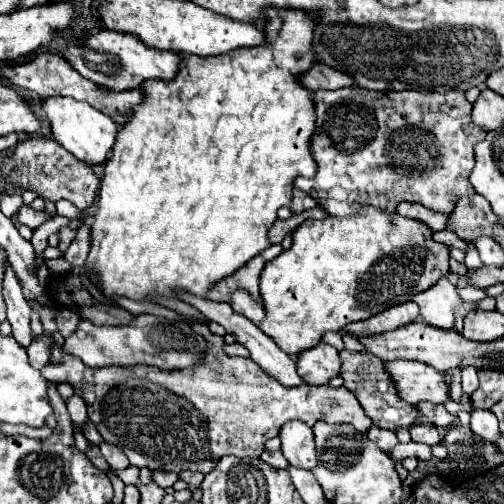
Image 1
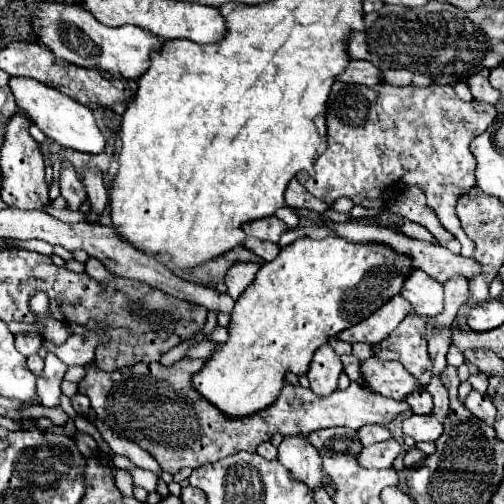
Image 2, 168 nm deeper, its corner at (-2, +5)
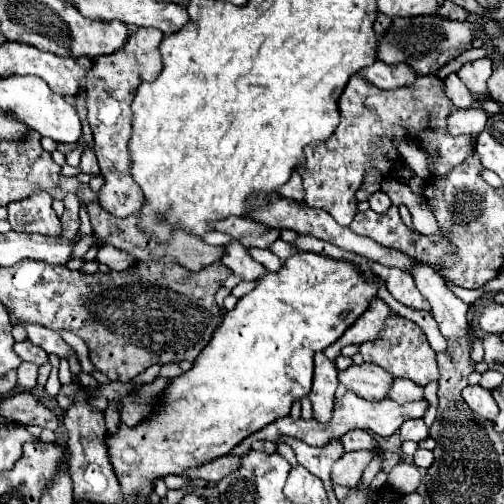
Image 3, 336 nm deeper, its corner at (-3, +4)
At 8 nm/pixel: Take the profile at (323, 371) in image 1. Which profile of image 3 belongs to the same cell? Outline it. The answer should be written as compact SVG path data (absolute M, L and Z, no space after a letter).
M323 351L315 353L315 373L313 373L313 389L309 393L313 403L313 417L317 421L329 421L333 413L335 389L339 385L337 367L331 359L325 357Z

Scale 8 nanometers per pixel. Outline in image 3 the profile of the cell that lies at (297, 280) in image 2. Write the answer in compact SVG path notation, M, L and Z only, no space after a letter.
M299 251L289 257L279 271L267 271L257 287L241 297L235 309L227 311L211 343L199 353L199 359L195 359L193 369L169 383L157 413L133 429L121 425L115 435L107 437L111 465L119 477L123 495L143 493L147 497L157 477L181 475L187 467L227 455L247 435L269 425L273 419L289 415L293 399L311 391L315 351L323 351L337 341L367 311L371 299L377 297L383 285L377 275L363 279L361 271L349 261L311 251Z

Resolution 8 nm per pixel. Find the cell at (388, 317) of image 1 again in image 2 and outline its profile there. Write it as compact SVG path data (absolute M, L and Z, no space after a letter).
M394 296L380 310L376 310L356 326L340 332L336 338L350 344L356 342L378 344L410 314L410 310L412 310L410 302L406 302L402 296Z

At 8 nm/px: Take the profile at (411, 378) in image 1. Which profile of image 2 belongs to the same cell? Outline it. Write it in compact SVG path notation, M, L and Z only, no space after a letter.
M372 356L364 360L360 368L364 386L392 400L404 400L410 390L422 388L418 382L414 382L414 378L410 378L410 374L406 374L400 362L382 362Z

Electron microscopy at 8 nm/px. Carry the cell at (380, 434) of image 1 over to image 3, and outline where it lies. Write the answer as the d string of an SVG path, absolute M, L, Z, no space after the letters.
M349 431L347 435L343 435L343 447L345 451L357 451L357 449L377 449L377 441L371 433L367 431Z

